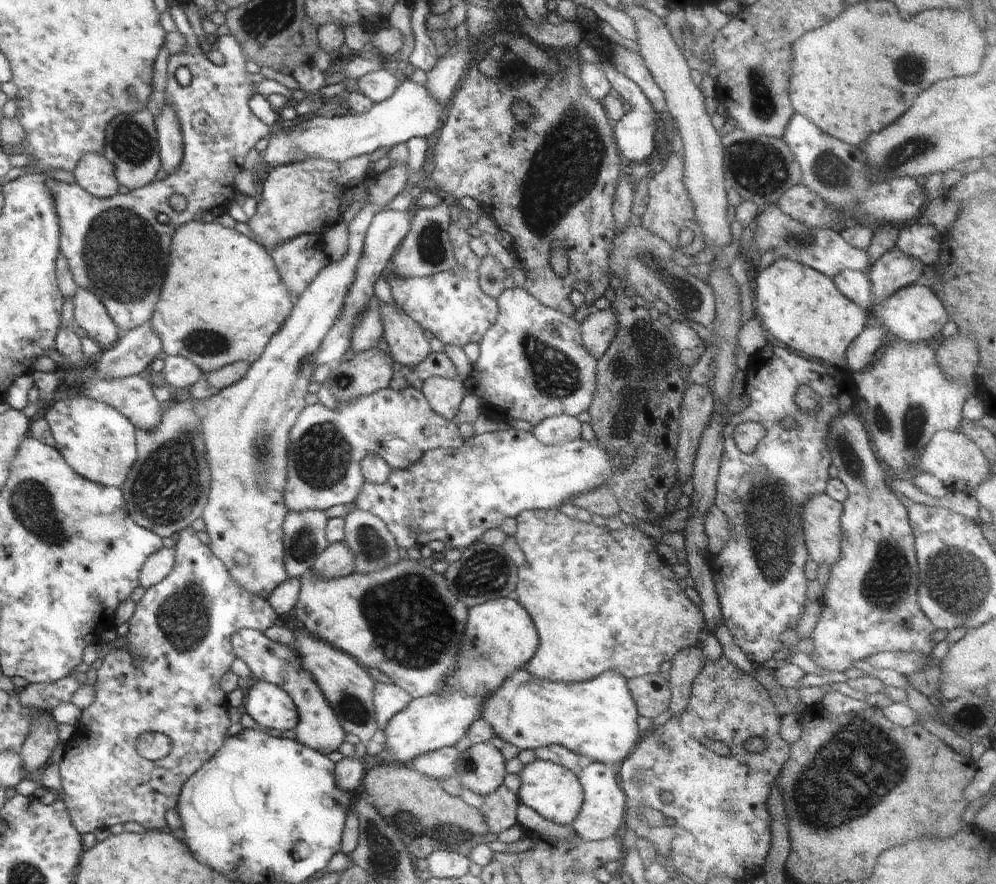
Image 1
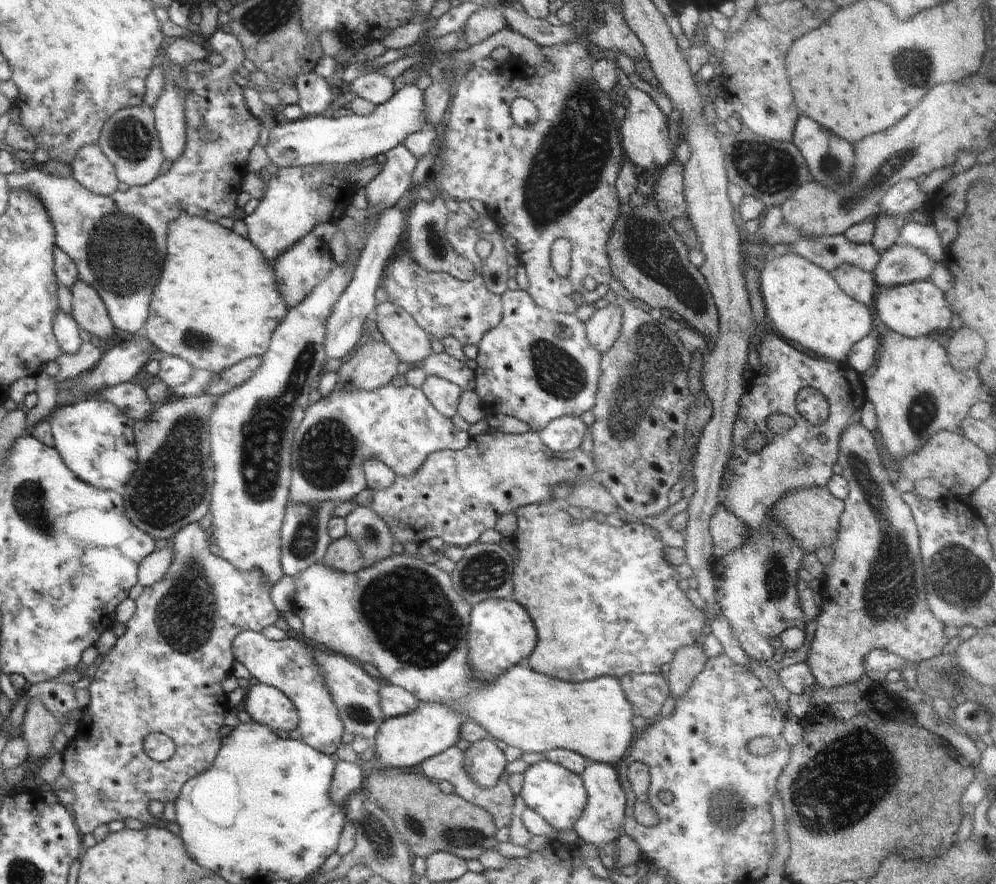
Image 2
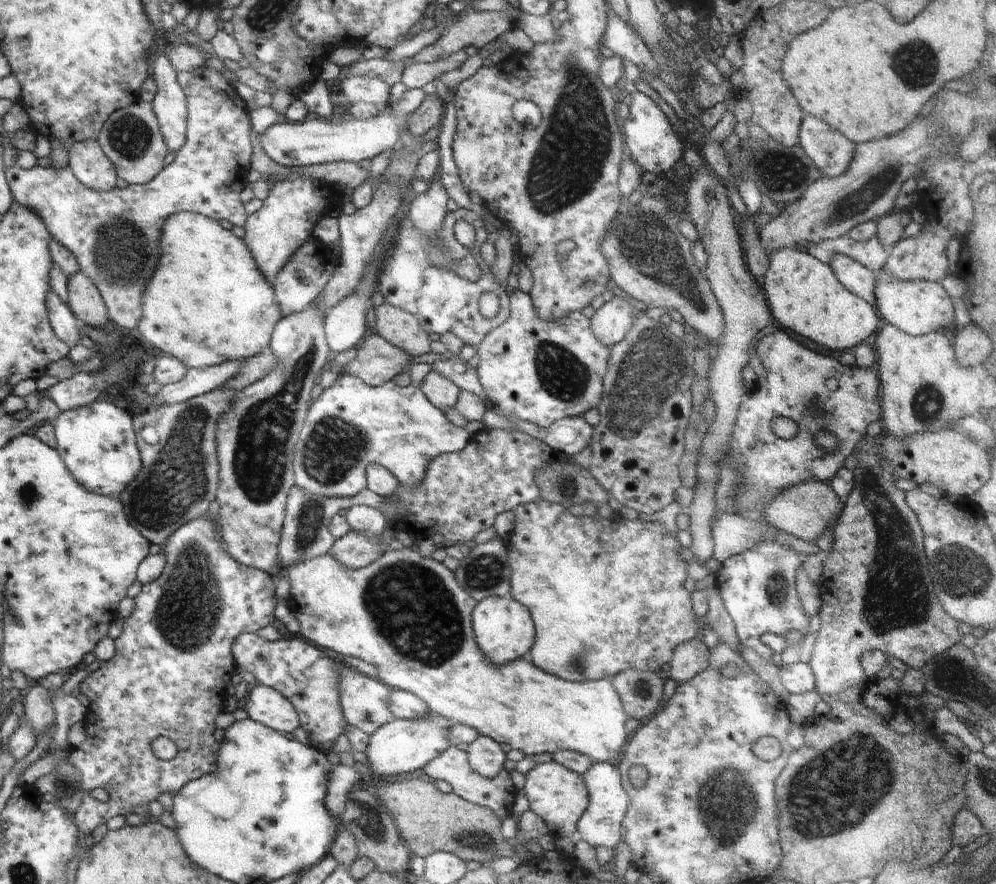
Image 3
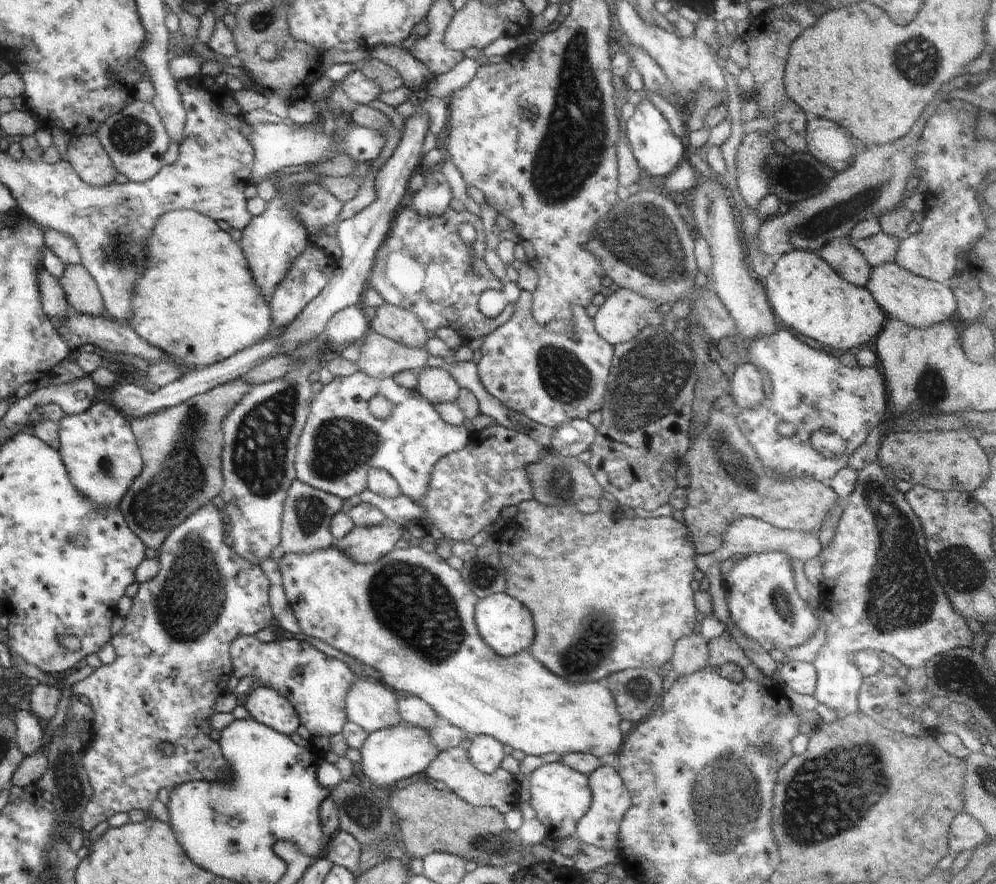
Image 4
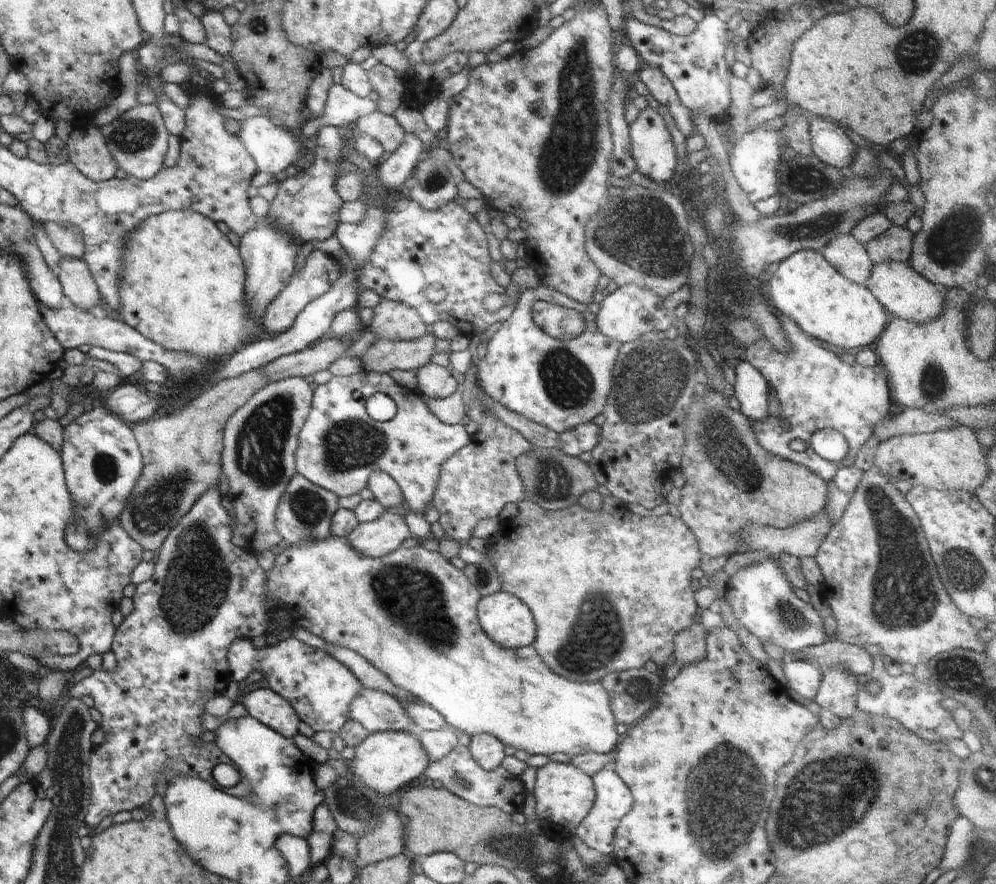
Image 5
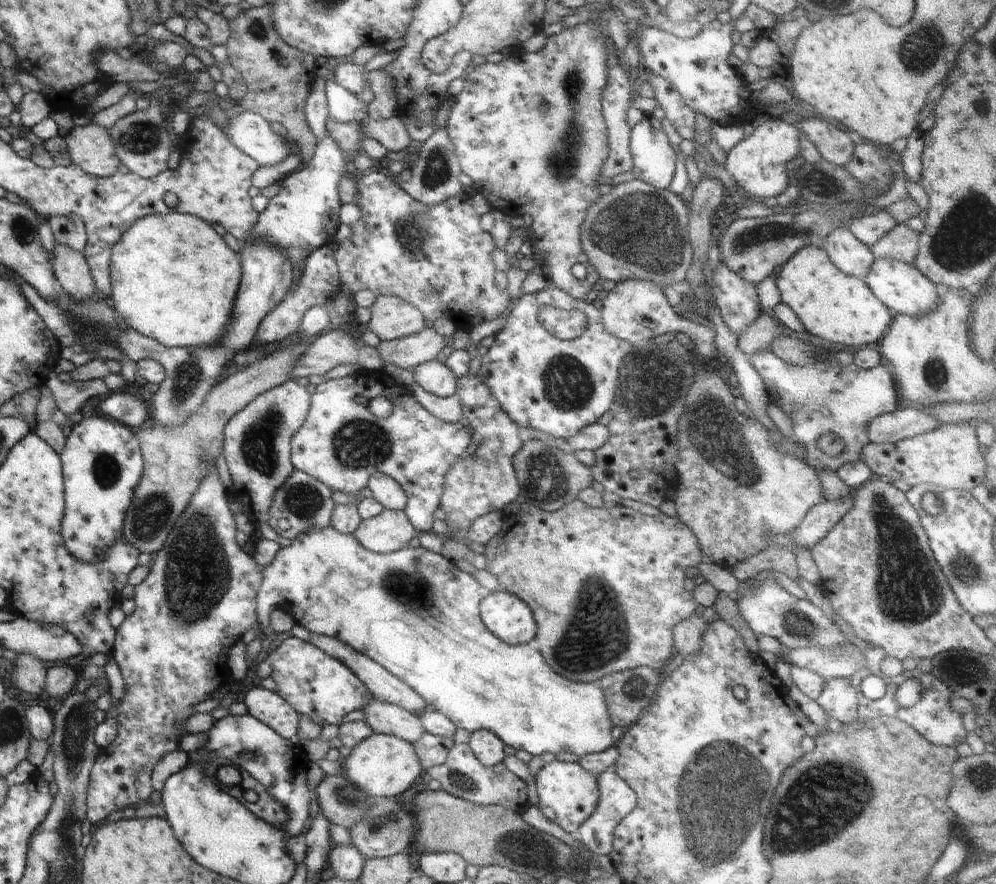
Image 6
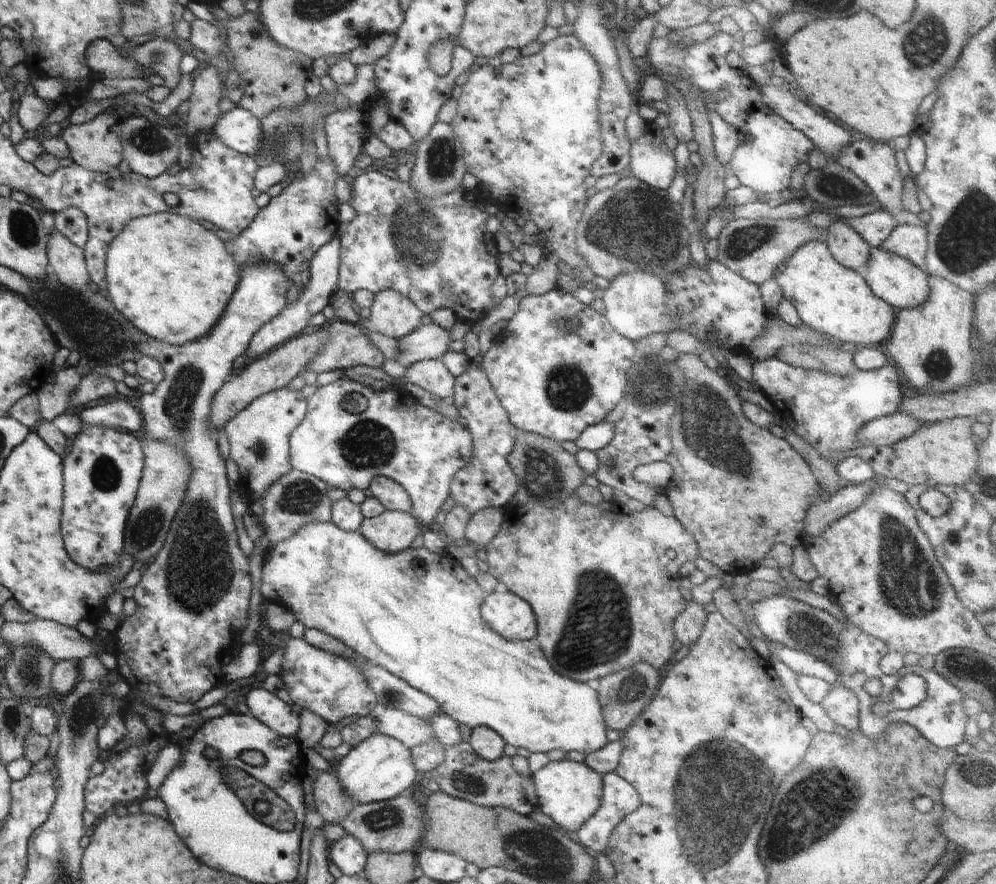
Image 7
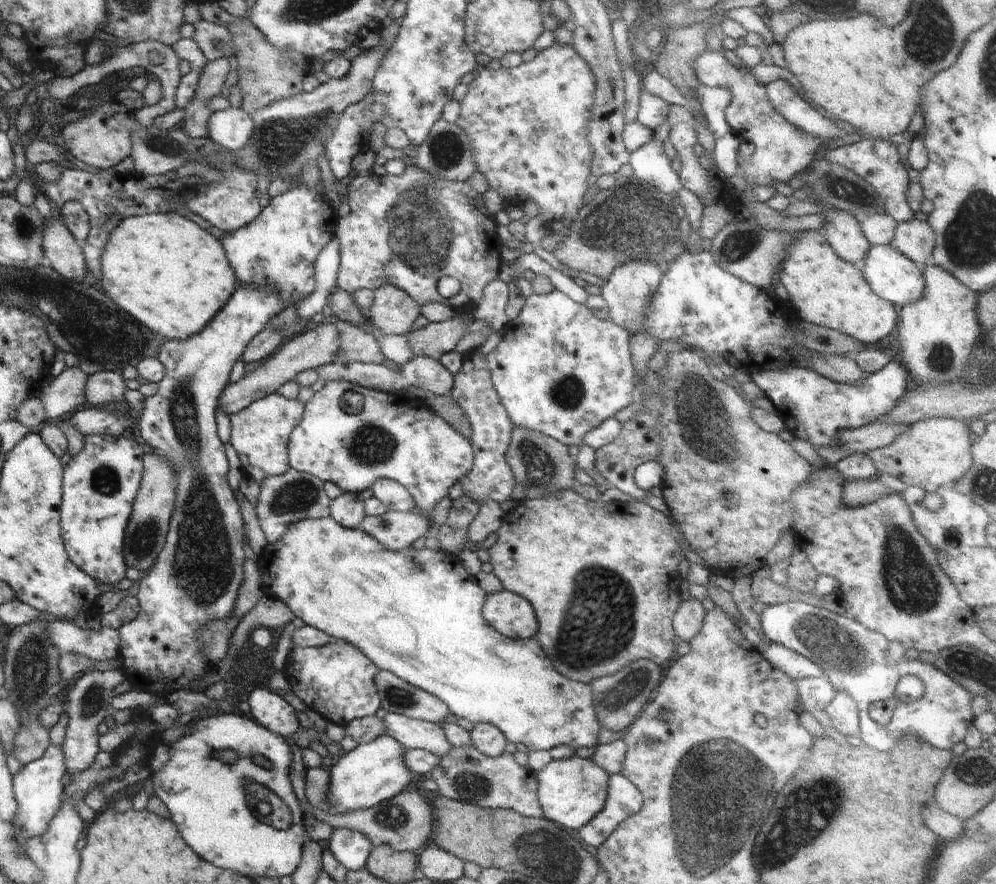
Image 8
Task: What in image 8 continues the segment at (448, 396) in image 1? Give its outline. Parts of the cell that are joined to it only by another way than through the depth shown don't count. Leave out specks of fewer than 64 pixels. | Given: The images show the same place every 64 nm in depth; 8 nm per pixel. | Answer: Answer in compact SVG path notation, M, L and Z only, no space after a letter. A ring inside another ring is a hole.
M413 356L408 364L405 364L400 372L390 370L386 366L368 364L364 362L342 362L330 363L316 369L318 378L326 381L348 381L357 386L366 388L374 388L374 390L382 390L388 393L396 393L407 386L414 385L419 387L422 392L436 394L436 396L444 396L449 394L454 386L453 374L450 374L446 367L438 360L434 360L428 356Z

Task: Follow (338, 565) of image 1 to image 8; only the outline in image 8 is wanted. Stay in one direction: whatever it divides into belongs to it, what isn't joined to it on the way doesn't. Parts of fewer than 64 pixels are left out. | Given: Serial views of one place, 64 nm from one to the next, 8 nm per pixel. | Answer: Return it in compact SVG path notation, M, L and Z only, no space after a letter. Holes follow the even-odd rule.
M387 509L380 516L365 516L359 529L362 532L366 532L368 536L372 536L374 540L378 540L386 550L402 550L403 548L410 547L418 538L425 536L432 524L431 514L424 514L419 509L412 512Z

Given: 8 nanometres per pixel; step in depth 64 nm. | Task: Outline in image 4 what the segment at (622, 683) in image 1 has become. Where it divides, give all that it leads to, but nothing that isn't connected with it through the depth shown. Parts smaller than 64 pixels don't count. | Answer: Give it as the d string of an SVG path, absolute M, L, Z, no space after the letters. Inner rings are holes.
M414 542L409 548L402 549L393 549L391 552L388 552L385 556L382 556L382 559L379 559L377 562L371 564L359 564L354 563L351 559L348 559L345 556L345 553L342 553L337 545L334 544L332 547L326 548L325 550L315 551L309 554L288 554L281 558L280 572L282 573L282 582L284 586L284 593L286 593L286 598L288 599L288 603L290 604L292 610L294 611L294 615L296 615L296 619L298 619L298 624L300 625L301 633L304 634L307 638L315 638L316 640L321 640L324 644L330 645L332 648L339 650L340 652L350 656L352 659L357 659L360 663L364 663L368 666L374 668L375 672L379 676L379 681L383 683L386 687L389 687L394 692L404 693L408 695L416 696L421 700L424 700L432 711L440 717L443 717L445 720L448 720L452 725L456 727L462 728L466 733L470 734L471 737L476 735L487 735L495 740L498 740L502 745L506 744L511 746L514 750L519 750L520 752L524 752L526 755L535 755L541 757L543 754L560 754L566 755L569 753L587 753L591 756L596 756L598 758L606 758L606 756L610 756L610 754L618 754L621 750L622 744L625 743L625 734L620 730L620 724L622 721L621 715L617 712L617 705L613 700L612 694L610 694L608 688L604 686L604 684L598 684L598 682L582 682L582 684L574 684L574 682L566 682L566 680L562 680L562 678L558 678L558 676L554 676L552 672L548 672L546 668L542 668L542 664L538 664L538 660L534 660L534 656L530 656L530 649L520 652L516 654L516 656L508 656L508 658L502 658L502 656L496 655L496 652L493 652L479 636L477 632L477 627L475 621L473 620L475 614L475 607L478 602L478 598L470 591L470 588L467 588L462 582L462 578L458 571L454 568L451 568L446 560L443 560L438 554L435 553L427 553L425 552L418 543Z

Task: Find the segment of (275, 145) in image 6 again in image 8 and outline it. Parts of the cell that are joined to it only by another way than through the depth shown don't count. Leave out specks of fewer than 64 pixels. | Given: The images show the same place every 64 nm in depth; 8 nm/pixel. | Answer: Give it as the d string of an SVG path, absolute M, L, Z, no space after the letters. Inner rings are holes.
M228 107L208 118L208 137L228 150L240 150L248 144L254 132L254 122L242 108Z

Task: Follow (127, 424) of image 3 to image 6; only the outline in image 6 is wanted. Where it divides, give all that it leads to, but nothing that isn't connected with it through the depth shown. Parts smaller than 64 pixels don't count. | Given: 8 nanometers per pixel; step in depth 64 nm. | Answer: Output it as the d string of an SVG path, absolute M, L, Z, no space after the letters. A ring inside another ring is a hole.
M85 414L66 434L62 456L64 500L62 538L65 547L86 564L100 562L122 536L124 514L142 478L144 459L135 430L104 416Z

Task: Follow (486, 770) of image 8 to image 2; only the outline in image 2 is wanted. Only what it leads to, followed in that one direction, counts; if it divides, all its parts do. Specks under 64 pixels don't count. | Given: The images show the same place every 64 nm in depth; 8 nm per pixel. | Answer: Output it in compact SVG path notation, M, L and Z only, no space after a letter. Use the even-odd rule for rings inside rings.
M450 747L448 750L443 750L438 753L438 756L428 758L426 762L420 764L422 774L435 782L448 780L454 786L454 793L461 796L466 802L474 804L484 810L490 812L490 816L494 818L494 826L496 828L508 828L510 822L513 820L512 810L514 810L515 794L512 793L508 784L509 773L504 770L500 780L492 786L492 788L480 788L466 772L464 772L464 754L458 747Z

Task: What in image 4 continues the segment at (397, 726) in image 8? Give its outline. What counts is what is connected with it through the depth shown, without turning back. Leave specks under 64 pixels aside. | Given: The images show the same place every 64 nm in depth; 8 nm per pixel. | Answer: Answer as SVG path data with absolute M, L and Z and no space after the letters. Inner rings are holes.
M355 676L344 700L347 721L356 724L368 735L393 725L402 726L405 722L398 713L397 698L396 692L386 687L379 680L360 679Z

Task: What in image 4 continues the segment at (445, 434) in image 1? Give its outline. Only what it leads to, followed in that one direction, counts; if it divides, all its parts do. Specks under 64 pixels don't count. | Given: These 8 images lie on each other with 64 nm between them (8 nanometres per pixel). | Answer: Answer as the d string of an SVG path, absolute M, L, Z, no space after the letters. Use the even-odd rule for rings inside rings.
M358 371L352 376L335 377L314 396L310 415L296 446L295 476L300 483L345 501L367 488L368 470L370 466L376 466L386 470L396 480L401 493L417 504L427 494L431 473L438 460L465 448L473 437L463 425L451 426L444 422L435 406L418 390L400 387L392 377L377 380ZM376 396L382 396L392 404L392 413L387 418L377 418L370 411L370 402Z

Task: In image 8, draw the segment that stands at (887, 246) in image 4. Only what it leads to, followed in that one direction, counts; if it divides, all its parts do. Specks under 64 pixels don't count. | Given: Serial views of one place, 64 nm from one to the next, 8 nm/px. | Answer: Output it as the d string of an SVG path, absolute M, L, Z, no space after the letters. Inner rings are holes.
M914 218L897 223L894 240L889 245L924 267L932 263L934 240L936 240L936 236L934 236L934 230L928 220Z

